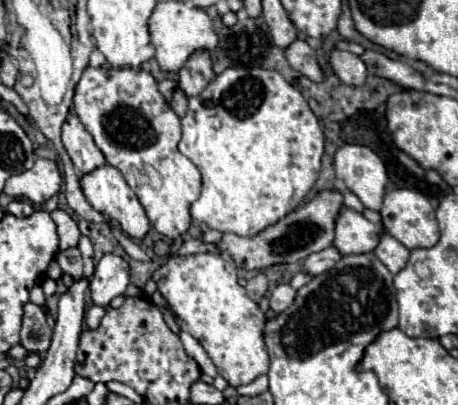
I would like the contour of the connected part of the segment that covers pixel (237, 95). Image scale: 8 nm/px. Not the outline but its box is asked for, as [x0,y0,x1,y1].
[179,67,323,237]

